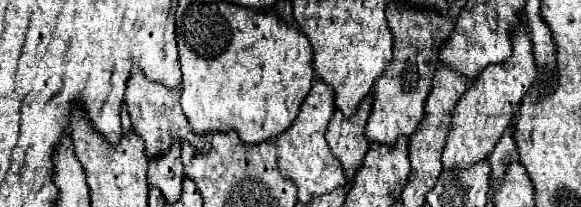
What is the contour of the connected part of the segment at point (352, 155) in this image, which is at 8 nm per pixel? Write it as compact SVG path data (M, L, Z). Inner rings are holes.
M369 93L357 107L355 115L345 119L339 109L335 109L329 127L327 127L327 143L331 147L331 153L341 161L347 181L351 181L357 173L357 167L361 165L365 153L369 151L369 141L365 137L365 125L371 113L373 95Z

